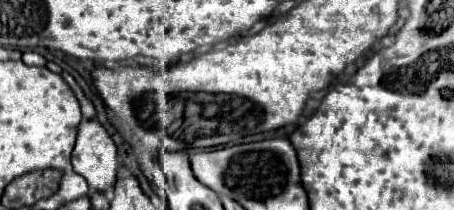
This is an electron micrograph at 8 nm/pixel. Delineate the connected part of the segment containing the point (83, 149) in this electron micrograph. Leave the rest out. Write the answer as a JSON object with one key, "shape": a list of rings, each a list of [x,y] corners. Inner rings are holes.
{"shape":[[[82,120],[78,126],[76,146],[72,152],[74,170],[90,182],[92,190],[106,192],[114,186],[120,164],[116,144],[98,120]]]}

